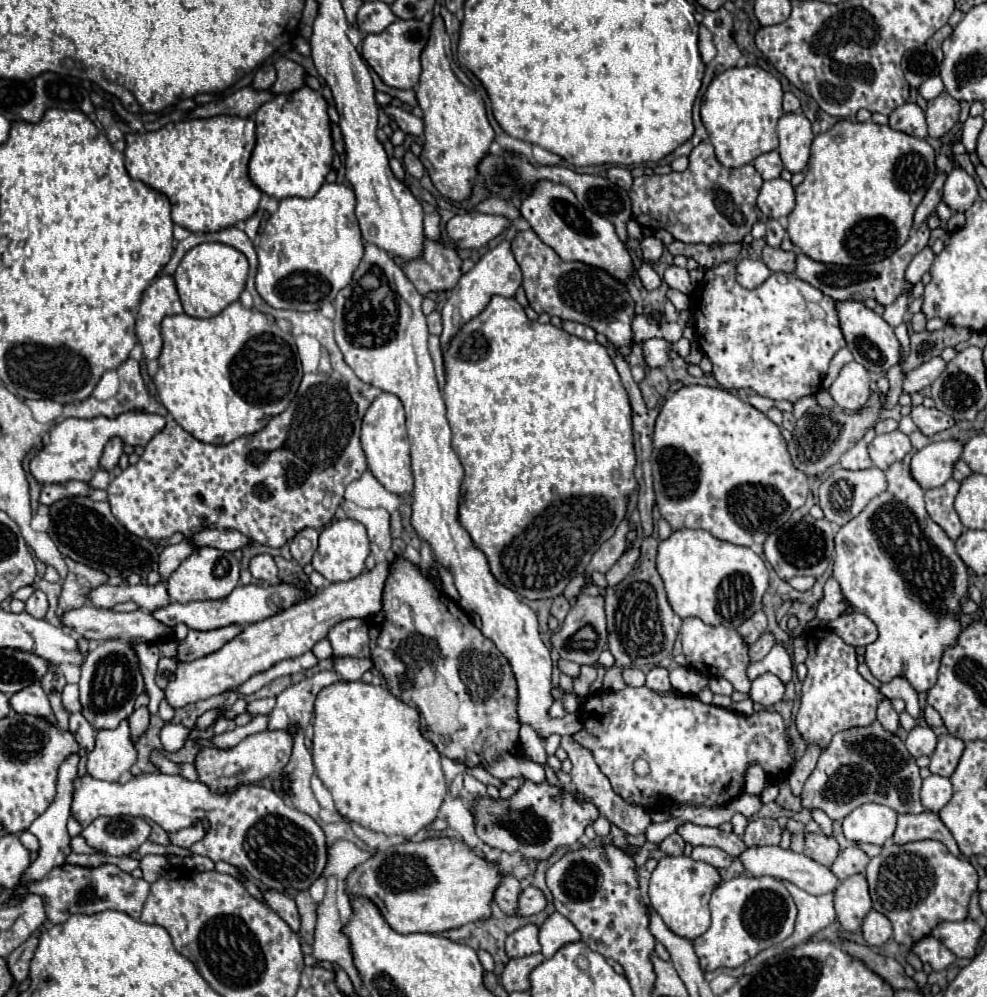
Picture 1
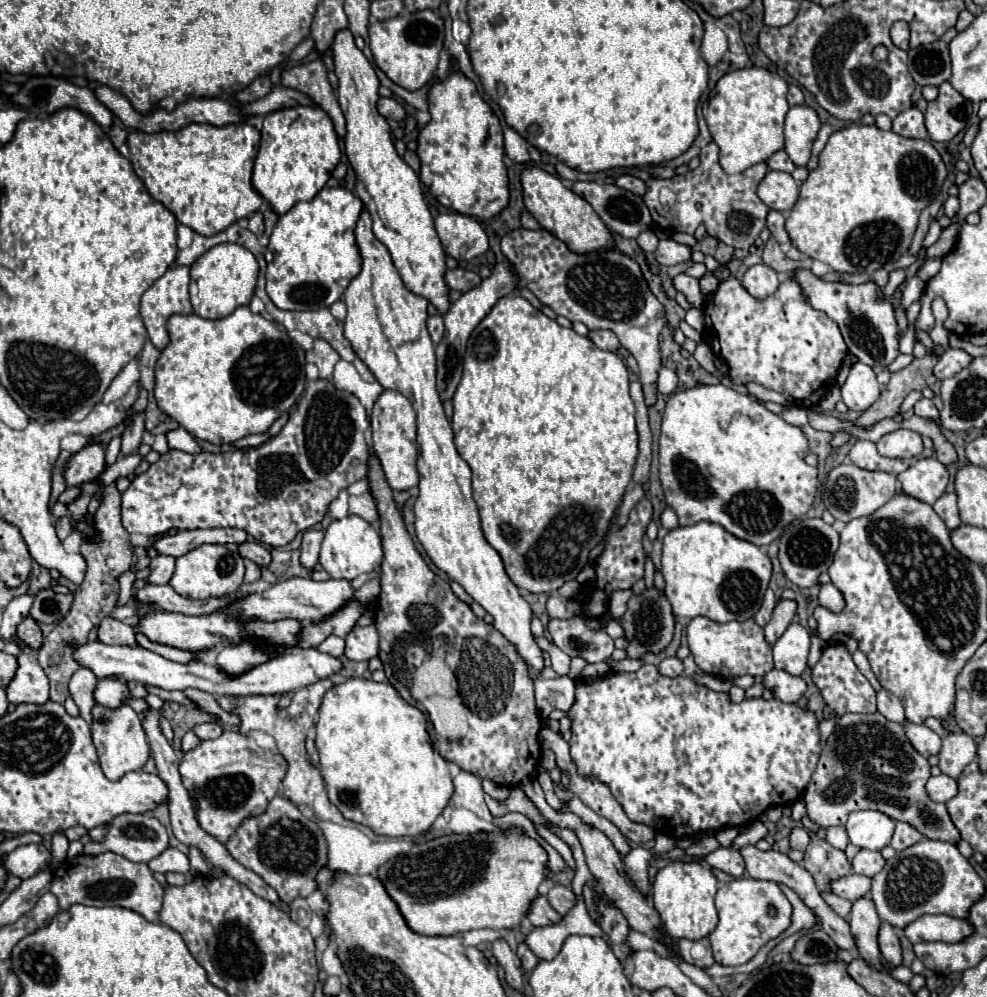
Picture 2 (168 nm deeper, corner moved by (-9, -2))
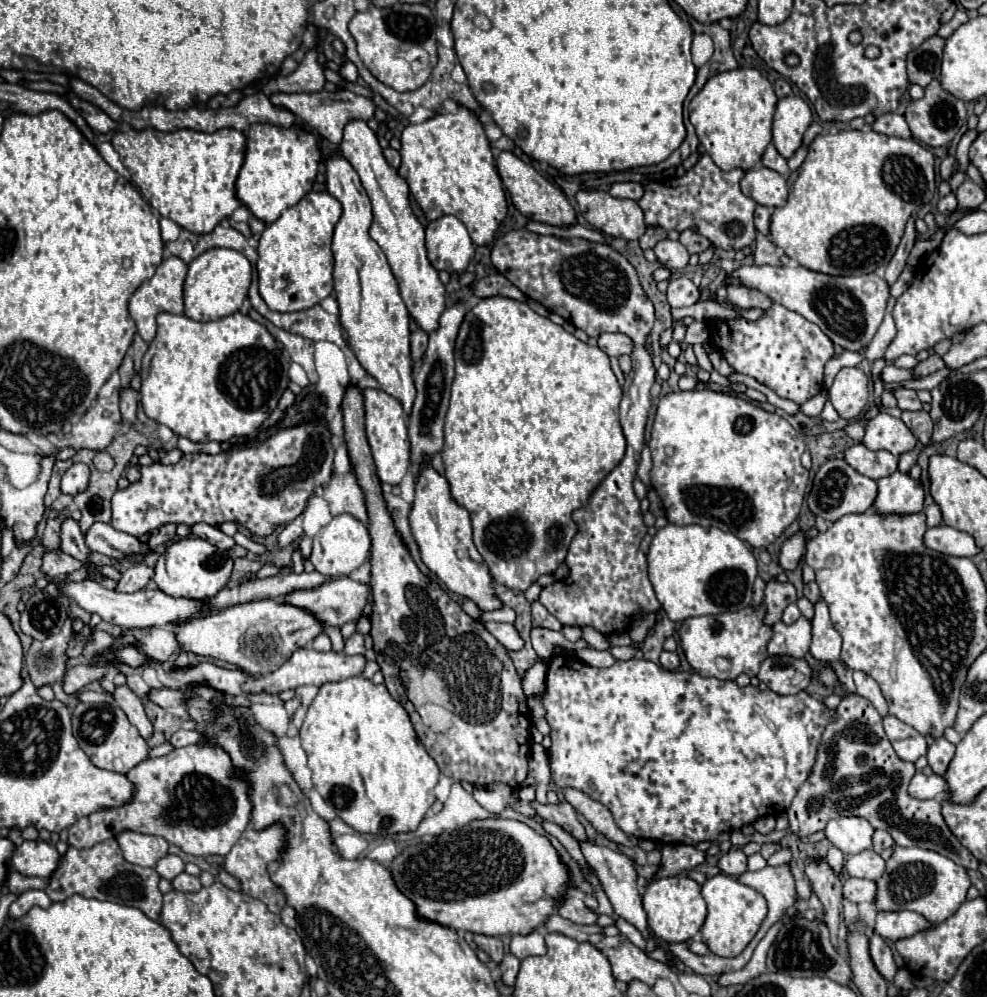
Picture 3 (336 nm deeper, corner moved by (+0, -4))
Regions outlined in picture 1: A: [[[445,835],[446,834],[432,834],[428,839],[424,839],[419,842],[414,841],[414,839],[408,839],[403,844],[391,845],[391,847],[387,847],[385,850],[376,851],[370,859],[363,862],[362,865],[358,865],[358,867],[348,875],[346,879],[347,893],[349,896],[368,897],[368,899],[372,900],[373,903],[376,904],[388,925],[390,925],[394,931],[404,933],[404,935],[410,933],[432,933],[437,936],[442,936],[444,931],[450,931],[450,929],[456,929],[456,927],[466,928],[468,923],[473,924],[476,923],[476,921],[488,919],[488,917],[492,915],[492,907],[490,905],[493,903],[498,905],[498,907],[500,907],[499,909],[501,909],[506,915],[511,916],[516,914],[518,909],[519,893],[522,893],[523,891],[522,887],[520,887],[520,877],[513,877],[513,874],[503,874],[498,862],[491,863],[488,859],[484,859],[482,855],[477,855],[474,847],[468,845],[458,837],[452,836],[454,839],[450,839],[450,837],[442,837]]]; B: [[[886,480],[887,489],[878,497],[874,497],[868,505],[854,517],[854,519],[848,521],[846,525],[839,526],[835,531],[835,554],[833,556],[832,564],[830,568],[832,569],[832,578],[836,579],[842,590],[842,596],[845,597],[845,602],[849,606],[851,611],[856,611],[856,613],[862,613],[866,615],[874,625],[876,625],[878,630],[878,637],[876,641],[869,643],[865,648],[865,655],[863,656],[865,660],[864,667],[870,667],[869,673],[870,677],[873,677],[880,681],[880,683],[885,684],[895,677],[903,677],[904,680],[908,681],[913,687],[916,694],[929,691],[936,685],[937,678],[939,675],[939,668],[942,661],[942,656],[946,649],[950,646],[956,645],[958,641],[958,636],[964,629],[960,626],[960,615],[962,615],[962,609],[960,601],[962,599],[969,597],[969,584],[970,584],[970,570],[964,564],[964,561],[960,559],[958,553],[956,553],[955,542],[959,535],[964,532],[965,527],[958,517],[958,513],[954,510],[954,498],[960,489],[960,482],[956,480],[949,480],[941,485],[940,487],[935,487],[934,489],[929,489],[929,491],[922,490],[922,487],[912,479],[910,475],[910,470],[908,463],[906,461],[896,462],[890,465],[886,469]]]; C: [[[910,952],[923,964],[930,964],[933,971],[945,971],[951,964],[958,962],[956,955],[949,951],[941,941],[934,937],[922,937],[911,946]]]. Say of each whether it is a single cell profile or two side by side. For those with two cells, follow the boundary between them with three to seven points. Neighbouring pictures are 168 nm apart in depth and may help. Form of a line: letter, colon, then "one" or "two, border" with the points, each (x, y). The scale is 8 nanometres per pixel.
A: two, border (504, 874), (494, 891), (493, 902)
B: two, border (925, 492), (924, 508), (927, 514), (955, 541)
C: one

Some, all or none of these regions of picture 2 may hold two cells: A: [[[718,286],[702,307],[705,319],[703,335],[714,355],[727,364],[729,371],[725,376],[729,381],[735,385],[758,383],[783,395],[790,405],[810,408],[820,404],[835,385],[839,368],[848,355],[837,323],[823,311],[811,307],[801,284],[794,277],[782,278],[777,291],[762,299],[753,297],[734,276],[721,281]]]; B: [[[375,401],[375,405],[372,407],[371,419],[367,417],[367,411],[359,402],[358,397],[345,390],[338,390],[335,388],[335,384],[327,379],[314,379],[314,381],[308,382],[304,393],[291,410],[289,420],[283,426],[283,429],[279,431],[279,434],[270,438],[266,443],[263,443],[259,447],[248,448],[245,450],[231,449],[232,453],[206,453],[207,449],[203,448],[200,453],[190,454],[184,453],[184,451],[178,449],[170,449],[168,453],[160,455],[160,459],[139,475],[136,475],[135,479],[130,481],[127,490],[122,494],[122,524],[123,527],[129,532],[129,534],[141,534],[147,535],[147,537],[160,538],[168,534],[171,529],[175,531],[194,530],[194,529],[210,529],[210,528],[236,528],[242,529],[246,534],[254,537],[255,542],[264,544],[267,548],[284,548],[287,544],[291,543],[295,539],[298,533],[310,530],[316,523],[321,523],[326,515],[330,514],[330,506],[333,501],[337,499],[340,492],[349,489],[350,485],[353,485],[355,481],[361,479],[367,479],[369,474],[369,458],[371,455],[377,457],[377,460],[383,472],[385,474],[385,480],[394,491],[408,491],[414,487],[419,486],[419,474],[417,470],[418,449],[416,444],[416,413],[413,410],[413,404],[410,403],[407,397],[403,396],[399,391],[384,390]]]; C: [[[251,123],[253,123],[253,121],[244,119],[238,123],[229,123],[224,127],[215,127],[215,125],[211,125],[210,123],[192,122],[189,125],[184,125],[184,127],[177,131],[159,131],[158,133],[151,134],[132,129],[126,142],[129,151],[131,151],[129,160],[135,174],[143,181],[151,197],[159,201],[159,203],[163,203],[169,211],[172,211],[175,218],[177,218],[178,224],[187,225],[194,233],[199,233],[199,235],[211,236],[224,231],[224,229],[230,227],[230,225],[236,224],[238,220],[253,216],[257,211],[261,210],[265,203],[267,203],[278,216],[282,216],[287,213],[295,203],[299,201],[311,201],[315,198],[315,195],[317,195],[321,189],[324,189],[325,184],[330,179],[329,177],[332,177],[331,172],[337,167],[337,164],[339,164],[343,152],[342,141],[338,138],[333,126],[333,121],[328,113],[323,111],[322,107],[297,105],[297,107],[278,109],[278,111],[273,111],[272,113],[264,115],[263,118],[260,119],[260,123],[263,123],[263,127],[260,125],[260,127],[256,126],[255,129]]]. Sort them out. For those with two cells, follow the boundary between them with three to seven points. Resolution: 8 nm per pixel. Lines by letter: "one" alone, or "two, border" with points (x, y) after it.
A: one
B: two, border (370, 420), (368, 440), (372, 454)
C: two, border (259, 127), (260, 140), (253, 162), (251, 184), (265, 202)

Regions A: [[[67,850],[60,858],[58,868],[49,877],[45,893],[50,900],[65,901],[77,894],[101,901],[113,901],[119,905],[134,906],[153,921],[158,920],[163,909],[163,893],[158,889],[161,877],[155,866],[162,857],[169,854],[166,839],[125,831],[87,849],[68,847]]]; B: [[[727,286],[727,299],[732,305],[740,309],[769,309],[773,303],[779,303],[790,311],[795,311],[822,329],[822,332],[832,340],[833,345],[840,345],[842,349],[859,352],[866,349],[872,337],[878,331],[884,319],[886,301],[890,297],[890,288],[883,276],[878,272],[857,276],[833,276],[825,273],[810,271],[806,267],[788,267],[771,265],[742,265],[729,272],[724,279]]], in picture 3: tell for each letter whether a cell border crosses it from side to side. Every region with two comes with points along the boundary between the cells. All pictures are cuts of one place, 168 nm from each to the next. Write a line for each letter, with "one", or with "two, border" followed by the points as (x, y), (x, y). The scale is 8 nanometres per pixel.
A: two, border (115, 838), (123, 856), (129, 862), (154, 868)
B: two, border (726, 285), (737, 283), (743, 287), (754, 288), (763, 292), (773, 302)

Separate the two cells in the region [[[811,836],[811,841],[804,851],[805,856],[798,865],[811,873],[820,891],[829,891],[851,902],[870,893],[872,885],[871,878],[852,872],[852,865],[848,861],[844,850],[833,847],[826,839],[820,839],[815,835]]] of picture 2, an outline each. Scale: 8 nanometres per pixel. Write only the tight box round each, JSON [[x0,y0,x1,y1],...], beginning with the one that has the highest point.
[[800,835,852,891],[829,872,871,901]]

